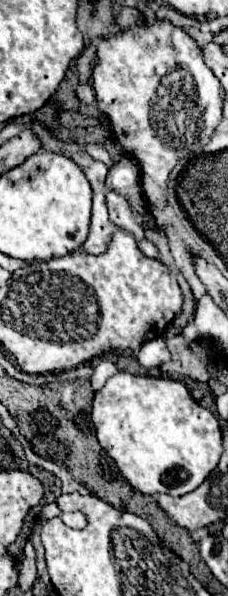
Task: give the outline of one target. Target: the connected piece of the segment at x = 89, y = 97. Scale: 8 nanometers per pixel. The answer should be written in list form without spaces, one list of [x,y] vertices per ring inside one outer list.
[[[80,82],[80,84],[78,84],[78,88],[76,88],[76,98],[78,98],[82,104],[92,104],[92,102],[96,100],[90,82]]]

